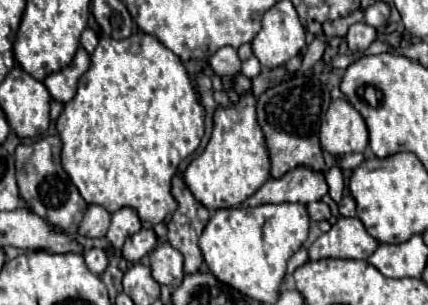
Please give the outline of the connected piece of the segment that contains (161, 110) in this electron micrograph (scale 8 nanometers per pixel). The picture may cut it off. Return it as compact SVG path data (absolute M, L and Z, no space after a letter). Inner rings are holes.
M142 32L124 40L100 38L90 56L90 68L78 82L76 96L64 104L56 120L62 140L62 168L88 204L104 206L108 212L130 206L140 214L140 220L160 224L176 208L170 196L170 180L178 164L200 146L206 128L204 120L206 110L194 78L160 40Z

